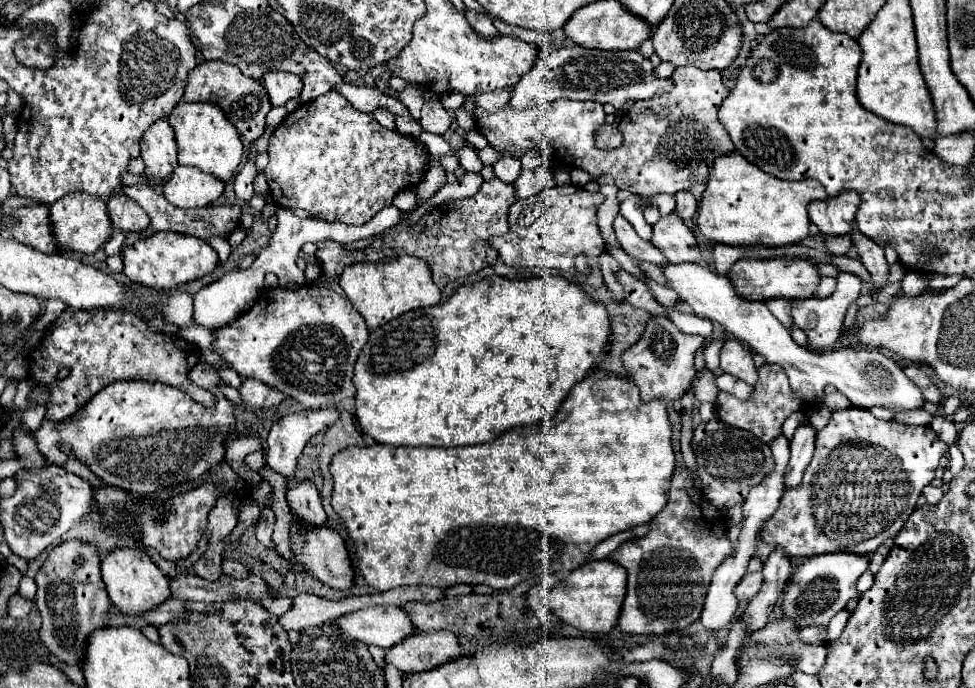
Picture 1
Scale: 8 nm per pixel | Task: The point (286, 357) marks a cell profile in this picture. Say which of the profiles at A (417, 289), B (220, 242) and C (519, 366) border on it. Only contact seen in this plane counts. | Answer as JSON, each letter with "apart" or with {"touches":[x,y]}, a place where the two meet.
{"A":{"touches":[358,312]},"B":"apart","C":{"touches":[354,365]}}

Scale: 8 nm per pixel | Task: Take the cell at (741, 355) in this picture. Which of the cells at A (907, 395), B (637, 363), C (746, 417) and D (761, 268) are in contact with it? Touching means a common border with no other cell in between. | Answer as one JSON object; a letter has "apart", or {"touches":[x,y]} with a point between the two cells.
{"A":{"touches":[743,343]},"B":"apart","C":{"touches":[757,377]},"D":"apart"}

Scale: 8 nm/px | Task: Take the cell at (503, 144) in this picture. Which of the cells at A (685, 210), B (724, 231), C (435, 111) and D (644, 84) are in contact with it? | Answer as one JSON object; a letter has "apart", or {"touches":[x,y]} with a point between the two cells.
{"A":{"touches":[682,190]},"B":{"touches":[714,161]},"C":"apart","D":{"touches":[555,101]}}

